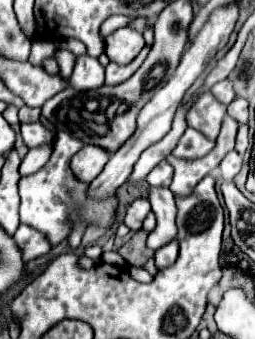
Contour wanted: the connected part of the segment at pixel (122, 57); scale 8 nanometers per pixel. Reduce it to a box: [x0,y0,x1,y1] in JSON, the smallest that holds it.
[104,28,144,64]

